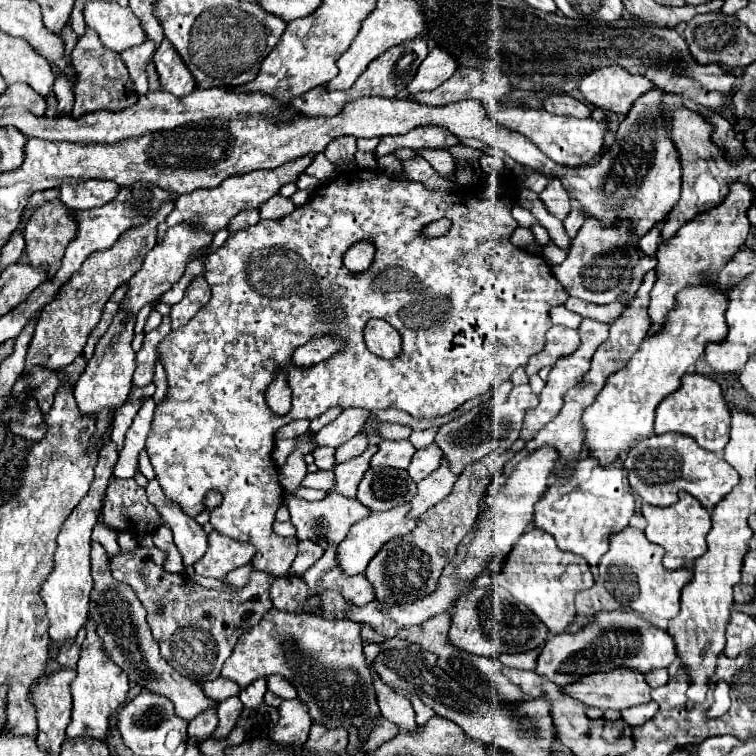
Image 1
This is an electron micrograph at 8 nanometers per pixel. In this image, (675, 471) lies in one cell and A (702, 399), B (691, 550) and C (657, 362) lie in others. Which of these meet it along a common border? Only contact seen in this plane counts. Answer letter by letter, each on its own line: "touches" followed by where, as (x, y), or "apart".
A: touches (692, 437)
B: touches (677, 501)
C: touches (640, 440)

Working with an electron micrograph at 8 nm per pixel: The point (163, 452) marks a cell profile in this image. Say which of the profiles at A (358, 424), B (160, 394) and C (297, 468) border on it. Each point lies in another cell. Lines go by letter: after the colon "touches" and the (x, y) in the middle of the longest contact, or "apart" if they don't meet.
A: touches (357, 406)
B: touches (167, 381)
C: touches (278, 481)

